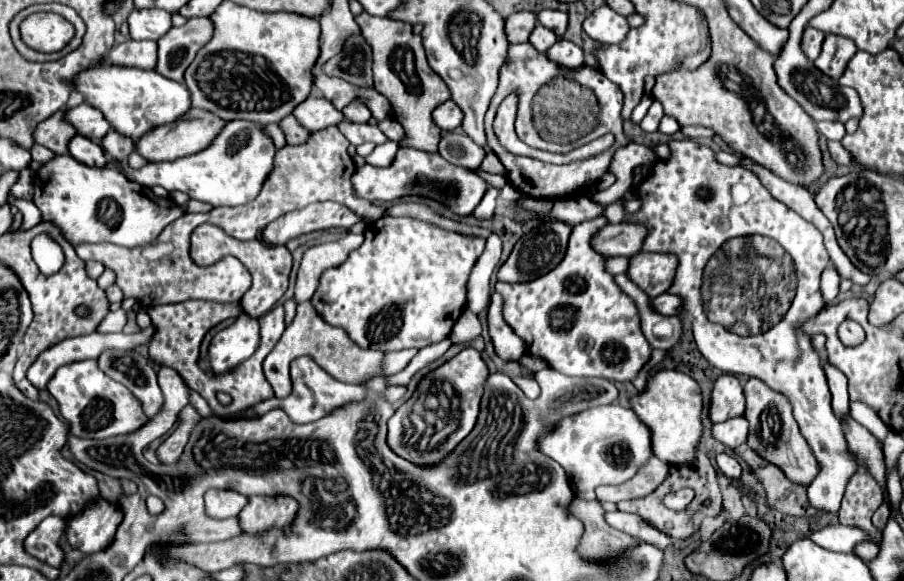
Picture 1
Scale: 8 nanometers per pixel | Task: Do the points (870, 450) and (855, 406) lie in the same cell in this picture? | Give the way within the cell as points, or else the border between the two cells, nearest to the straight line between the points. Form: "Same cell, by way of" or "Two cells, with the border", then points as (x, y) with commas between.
Two cells, with the border (849, 414), (882, 443)

